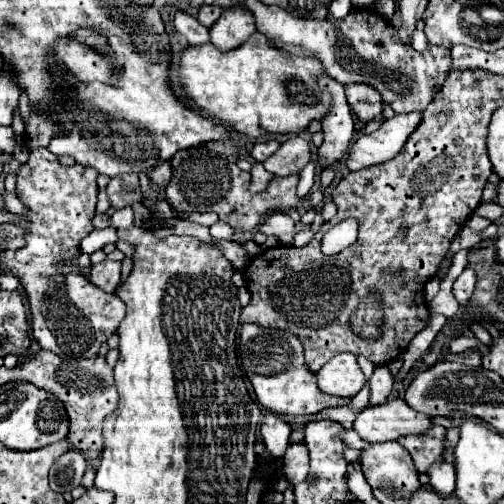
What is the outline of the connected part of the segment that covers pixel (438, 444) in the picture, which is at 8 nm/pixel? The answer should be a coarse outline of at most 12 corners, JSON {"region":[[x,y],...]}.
{"region":[[432,425],[428,433],[400,437],[418,471],[442,459],[442,425]]}

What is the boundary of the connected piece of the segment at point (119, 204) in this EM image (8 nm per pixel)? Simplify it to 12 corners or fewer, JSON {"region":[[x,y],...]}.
{"region":[[138,175],[110,179],[106,193],[114,209],[140,201]]}

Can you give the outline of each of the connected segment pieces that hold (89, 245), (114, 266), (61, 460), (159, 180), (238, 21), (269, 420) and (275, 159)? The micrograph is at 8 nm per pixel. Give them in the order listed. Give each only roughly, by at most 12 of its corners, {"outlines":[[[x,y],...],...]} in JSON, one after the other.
{"outlines":[[[94,229],[82,239],[80,251],[94,253],[116,243],[116,229]],[[120,261],[92,265],[88,281],[106,293],[120,285]],[[80,449],[58,457],[50,469],[56,493],[78,487],[86,471]],[[170,161],[148,171],[158,187],[166,187],[172,177]],[[224,9],[210,27],[220,51],[242,45],[254,17],[246,9]],[[266,415],[260,435],[274,457],[290,443],[290,425]],[[300,135],[280,145],[264,167],[284,177],[300,173],[310,161],[310,147]]]}

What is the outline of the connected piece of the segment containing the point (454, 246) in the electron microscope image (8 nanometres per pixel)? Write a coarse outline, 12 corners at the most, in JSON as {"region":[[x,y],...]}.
{"region":[[462,227],[452,240],[449,253],[481,243],[479,232]]}

